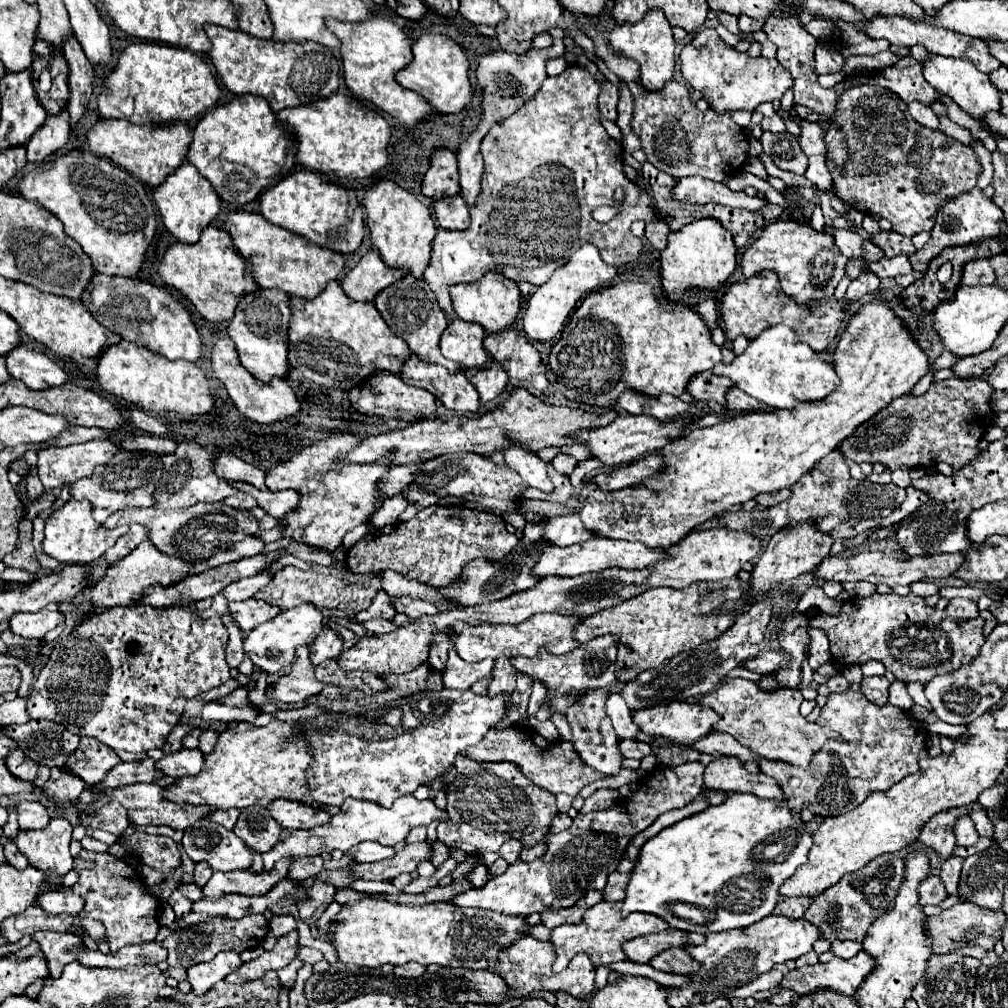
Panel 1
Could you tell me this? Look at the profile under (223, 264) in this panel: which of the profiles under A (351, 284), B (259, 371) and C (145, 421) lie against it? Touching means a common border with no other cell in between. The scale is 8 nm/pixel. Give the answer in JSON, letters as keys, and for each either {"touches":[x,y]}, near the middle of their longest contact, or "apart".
{"A":"apart","B":{"touches":[238,304]},"C":"apart"}

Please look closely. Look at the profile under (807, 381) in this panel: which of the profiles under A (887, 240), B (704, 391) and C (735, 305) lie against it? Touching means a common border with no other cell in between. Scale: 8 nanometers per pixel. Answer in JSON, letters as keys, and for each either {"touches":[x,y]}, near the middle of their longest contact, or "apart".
{"A":"apart","B":{"touches":[723,376]},"C":{"touches":[793,332]}}

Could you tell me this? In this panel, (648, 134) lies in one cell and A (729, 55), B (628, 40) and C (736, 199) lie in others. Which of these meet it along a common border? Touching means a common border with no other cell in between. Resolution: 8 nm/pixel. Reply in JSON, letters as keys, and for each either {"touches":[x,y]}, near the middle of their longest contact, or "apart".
{"A":{"touches":[718,113]},"B":{"touches":[634,63]},"C":{"touches":[700,176]}}

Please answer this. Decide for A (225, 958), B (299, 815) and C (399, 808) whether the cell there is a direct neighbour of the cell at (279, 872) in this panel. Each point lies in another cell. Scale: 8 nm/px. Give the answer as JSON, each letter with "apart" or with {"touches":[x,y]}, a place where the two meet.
{"A":"apart","B":"apart","C":{"touches":[275,863]}}

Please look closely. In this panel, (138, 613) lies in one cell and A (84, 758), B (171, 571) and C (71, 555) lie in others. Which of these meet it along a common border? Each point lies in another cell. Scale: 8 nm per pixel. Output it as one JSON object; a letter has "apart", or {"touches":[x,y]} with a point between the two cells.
{"A":{"touches":[98,740]},"B":{"touches":[116,605]},"C":"apart"}

